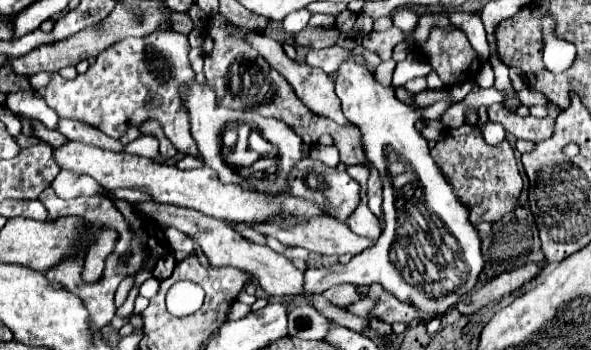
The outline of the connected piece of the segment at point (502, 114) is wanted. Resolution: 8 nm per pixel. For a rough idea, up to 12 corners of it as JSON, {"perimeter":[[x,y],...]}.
{"perimeter":[[503,104],[489,106],[489,120],[501,122],[515,138],[533,144],[551,138],[559,110],[547,118],[521,118]]}

